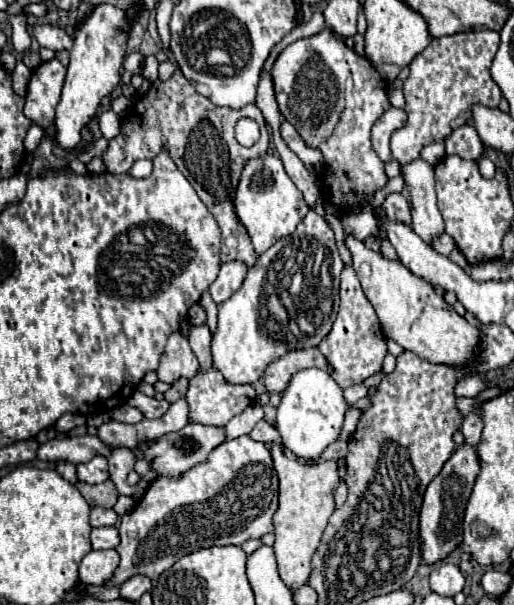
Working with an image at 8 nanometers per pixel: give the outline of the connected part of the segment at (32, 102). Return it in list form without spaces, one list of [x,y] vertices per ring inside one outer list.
[[[56,58],[50,62],[42,62],[32,72],[24,98],[24,114],[32,124],[44,130],[52,126],[54,108],[60,100],[64,76],[66,76],[66,68]]]

